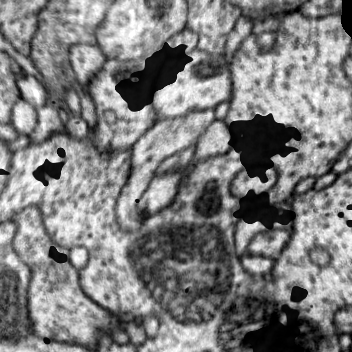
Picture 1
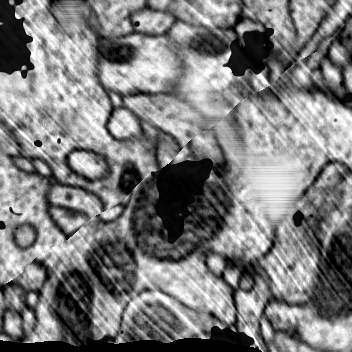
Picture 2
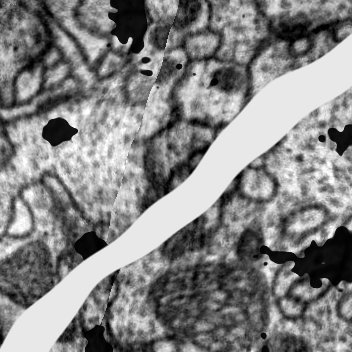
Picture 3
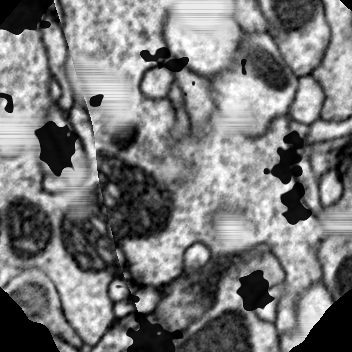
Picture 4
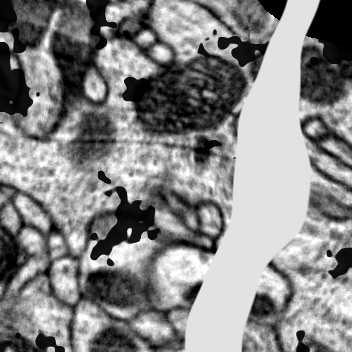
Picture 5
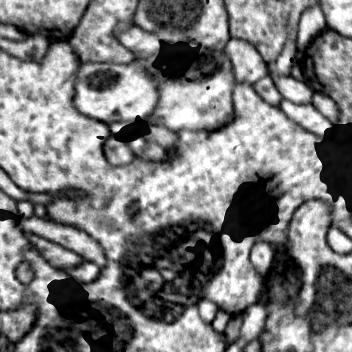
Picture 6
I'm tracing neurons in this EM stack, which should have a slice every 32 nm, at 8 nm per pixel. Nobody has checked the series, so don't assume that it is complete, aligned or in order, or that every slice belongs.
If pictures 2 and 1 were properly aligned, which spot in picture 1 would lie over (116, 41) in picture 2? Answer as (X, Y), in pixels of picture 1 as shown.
(212, 56)

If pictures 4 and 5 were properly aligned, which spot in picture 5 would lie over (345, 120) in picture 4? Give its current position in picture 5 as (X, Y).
(24, 284)

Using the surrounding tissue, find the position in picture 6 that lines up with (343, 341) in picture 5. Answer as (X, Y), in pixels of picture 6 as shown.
(7, 71)

